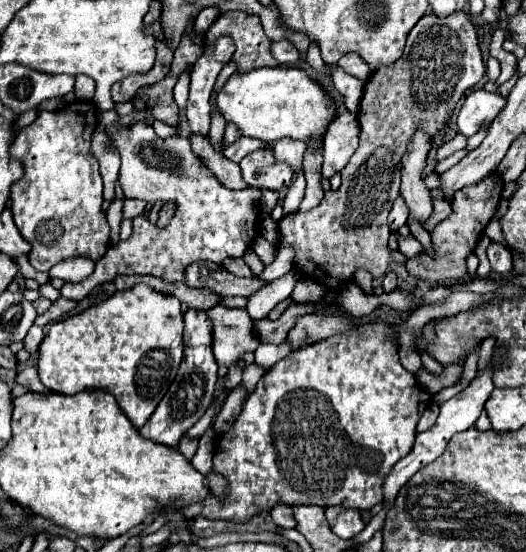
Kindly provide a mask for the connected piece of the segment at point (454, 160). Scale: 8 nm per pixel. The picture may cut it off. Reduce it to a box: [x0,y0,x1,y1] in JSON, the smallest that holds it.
[435,149,468,175]

